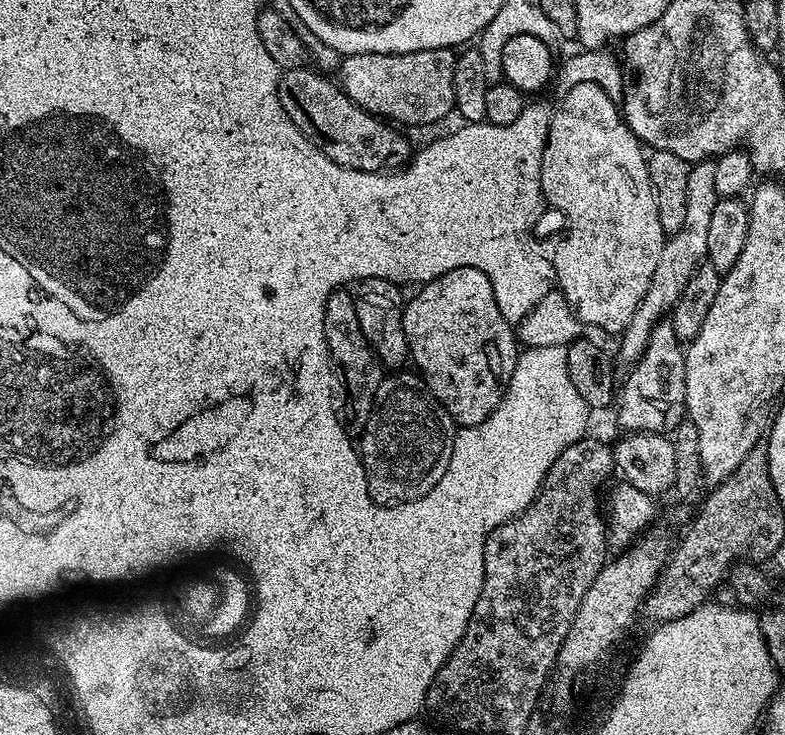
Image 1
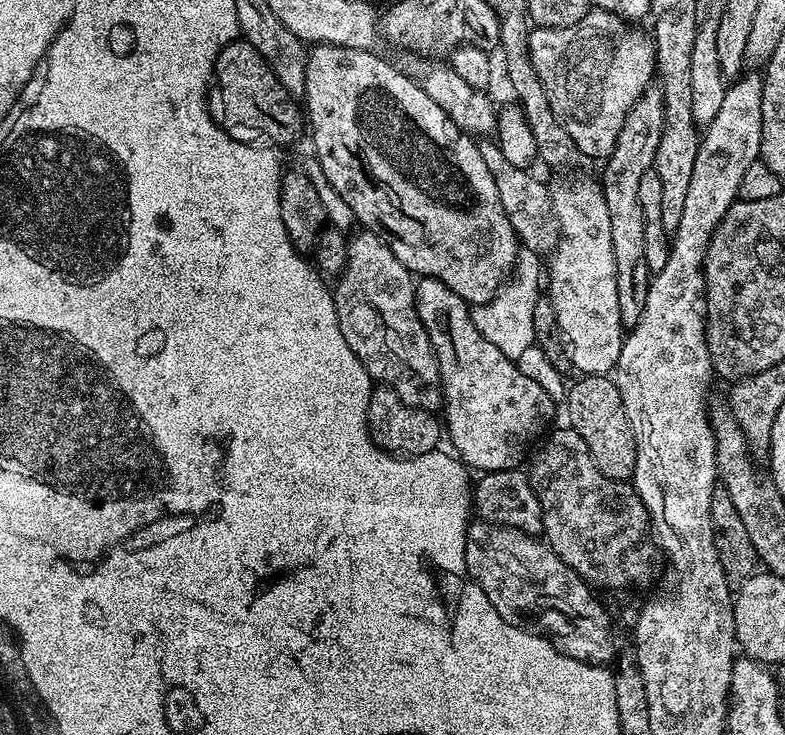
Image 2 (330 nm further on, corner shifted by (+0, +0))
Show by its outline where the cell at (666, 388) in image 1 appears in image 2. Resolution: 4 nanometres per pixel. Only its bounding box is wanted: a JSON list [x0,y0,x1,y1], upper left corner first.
[602,86,664,330]

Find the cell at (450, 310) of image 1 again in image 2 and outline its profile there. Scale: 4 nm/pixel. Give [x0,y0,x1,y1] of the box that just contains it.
[416,278,558,474]

